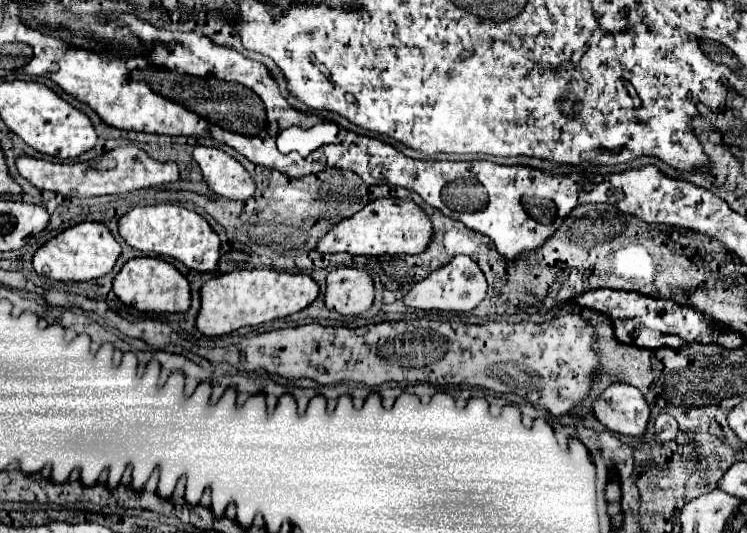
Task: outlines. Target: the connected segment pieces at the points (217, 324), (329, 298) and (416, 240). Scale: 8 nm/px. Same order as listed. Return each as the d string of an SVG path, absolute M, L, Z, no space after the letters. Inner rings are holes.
M272 269L232 271L204 283L196 327L204 335L224 335L240 327L254 327L302 311L318 297L318 293L320 287L310 275L292 275Z
M336 267L326 279L326 307L340 315L356 315L374 303L372 275L362 269Z
M376 199L356 215L342 219L318 243L320 253L352 253L352 255L400 255L422 253L432 239L432 221L412 199Z

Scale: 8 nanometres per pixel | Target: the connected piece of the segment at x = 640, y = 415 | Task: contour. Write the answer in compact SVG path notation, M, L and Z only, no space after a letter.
M626 383L610 385L594 403L598 421L612 433L642 437L650 421L650 407L644 395Z

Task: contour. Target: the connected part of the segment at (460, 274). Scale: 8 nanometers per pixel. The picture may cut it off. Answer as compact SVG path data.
M464 255L454 257L448 265L440 267L438 271L426 277L426 309L438 311L472 311L486 295L486 277L480 267Z

